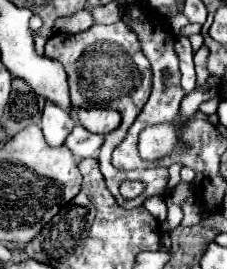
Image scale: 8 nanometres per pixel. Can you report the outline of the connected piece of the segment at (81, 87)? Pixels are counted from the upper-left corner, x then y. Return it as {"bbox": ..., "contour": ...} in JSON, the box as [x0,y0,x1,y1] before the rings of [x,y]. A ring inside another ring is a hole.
{"bbox":[44,21,168,209],"contour":[[[122,21],[112,23],[112,25],[94,25],[76,35],[54,33],[46,41],[44,55],[60,61],[64,65],[64,69],[68,73],[68,85],[70,85],[70,95],[72,95],[74,107],[108,107],[108,109],[116,109],[122,115],[122,125],[116,131],[112,131],[110,135],[106,135],[104,145],[100,149],[100,169],[102,169],[106,185],[108,185],[110,193],[116,197],[116,201],[126,209],[134,209],[134,207],[140,207],[144,203],[144,199],[148,199],[152,195],[164,195],[166,183],[168,183],[168,169],[152,167],[152,169],[140,169],[140,171],[118,171],[110,159],[112,151],[118,147],[118,143],[122,143],[124,133],[128,133],[128,129],[132,125],[132,117],[138,117],[138,113],[142,111],[144,103],[148,101],[148,95],[152,89],[150,63],[140,49],[138,37]],[[124,179],[136,179],[136,181],[144,183],[144,191],[132,201],[126,201],[118,195],[118,185]]]}

